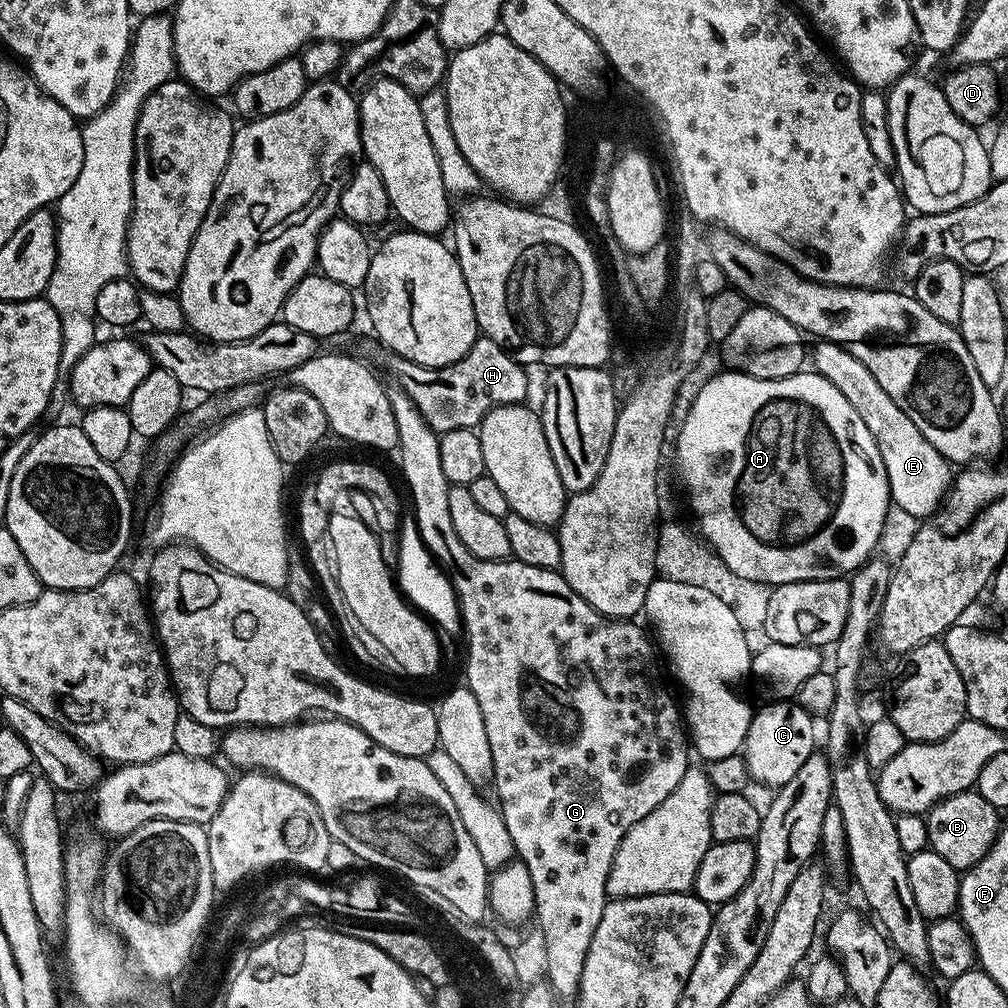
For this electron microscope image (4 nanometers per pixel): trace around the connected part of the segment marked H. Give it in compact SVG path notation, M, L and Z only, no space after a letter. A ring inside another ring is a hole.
M481 335L458 362L431 368L410 362L395 354L385 355L384 368L393 376L395 387L401 388L418 406L422 418L439 434L450 430L476 428L482 418L497 404L524 404L528 396L525 365L519 364L507 350L489 336Z

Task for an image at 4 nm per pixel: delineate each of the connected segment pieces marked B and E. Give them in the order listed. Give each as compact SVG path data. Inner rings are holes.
M975 790L959 792L950 798L940 801L934 805L929 812L926 813L928 820L928 844L927 847L931 851L942 854L942 858L946 858L946 862L950 862L950 866L954 866L958 870L967 870L977 864L979 860L990 850L990 846L996 841L996 835L1000 832L1002 823L1001 813L994 806L990 806L990 802L986 802L986 798L982 798L980 793Z
M817 343L817 348L810 352L810 364L820 375L825 376L838 390L842 390L846 402L854 406L858 418L866 422L866 430L874 434L874 442L878 446L878 454L882 454L882 466L886 466L888 488L892 491L891 503L897 504L907 513L919 518L927 518L936 511L948 495L954 479L953 469L949 461L944 459L926 438L922 438L922 430L902 414L898 402L878 386L878 378L847 352L841 344Z

